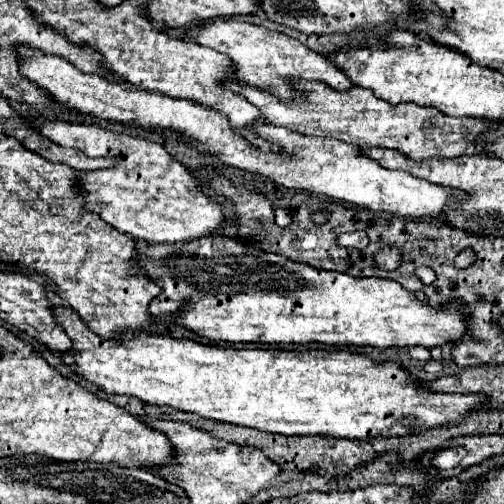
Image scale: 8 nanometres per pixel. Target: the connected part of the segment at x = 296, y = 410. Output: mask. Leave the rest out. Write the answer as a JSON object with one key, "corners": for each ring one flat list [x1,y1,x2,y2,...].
{"corners":[[52,287,48,289,48,297,52,299,52,311,54,311,54,321,66,331,66,335,72,339,72,349,66,351,62,355,64,365,68,365,76,375,80,375,82,379,98,385,100,389,104,389,106,393,118,393,118,395,130,395,130,397,138,397,144,403,150,405,168,405,174,407,178,411,188,411,188,413,196,413,200,417,206,419,214,419,214,421,222,421,222,423,234,423,240,427,252,427,252,429,260,429,260,431,270,431,270,433,282,433,282,435,330,435,330,437,346,437,346,439,364,439,370,441,378,435,382,437,404,437,410,433,424,433,432,427,442,427,448,423,454,423,458,419,462,419,468,411,472,411,478,403,484,401,484,395,454,395,454,393,432,393,432,391,424,391,418,387,418,381,406,373,400,365,396,363,372,363,366,355,354,355,348,351,308,351,308,353,296,353,296,351,278,351,278,349,232,349,232,347,216,347,216,345,200,345,196,341,190,339,172,339,168,335,156,335,156,333,148,333,148,331,126,331,122,335,104,339,96,333,92,333,88,329,88,325,84,325,84,321,78,317,76,311,72,311,70,307,64,305,56,305,56,293,52,291]]}

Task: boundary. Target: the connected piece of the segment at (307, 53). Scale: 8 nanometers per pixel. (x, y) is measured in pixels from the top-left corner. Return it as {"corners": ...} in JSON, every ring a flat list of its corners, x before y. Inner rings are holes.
{"corners":[[216,19,216,21,204,23,204,25,196,25,190,31,188,39,198,45,210,47,218,53,228,55,232,61,232,67,234,67,234,77,238,81,256,85,260,89,270,89,280,99,296,99,298,97,292,91,288,79,322,81,322,83,328,83,336,91,346,91,346,89,354,87,350,83,350,79,340,69,330,65,324,55,310,51,306,45,302,45,300,41,296,41,288,35,282,35,278,31,272,31,272,29,266,29,260,25,252,25,252,23,236,21,236,19,228,19,228,21]]}

